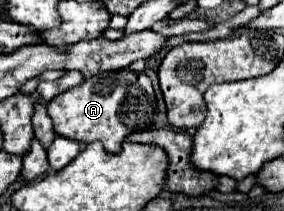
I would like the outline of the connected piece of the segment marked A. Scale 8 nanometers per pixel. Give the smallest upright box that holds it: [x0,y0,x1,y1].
[47,68,157,154]

